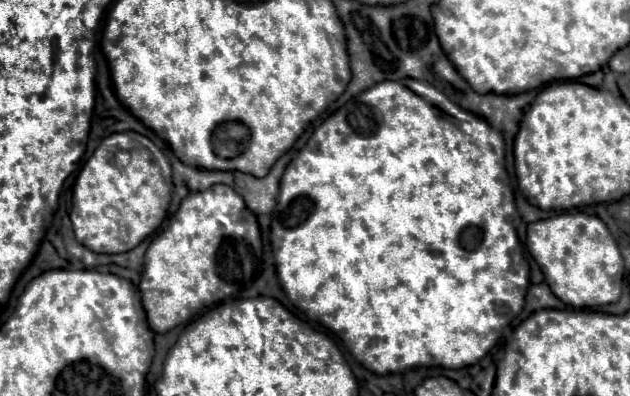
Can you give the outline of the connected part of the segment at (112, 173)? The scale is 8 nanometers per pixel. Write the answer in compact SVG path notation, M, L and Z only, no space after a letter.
M132 131L105 138L74 185L71 222L77 242L105 254L133 250L167 217L173 187L171 176L168 158L149 138Z

